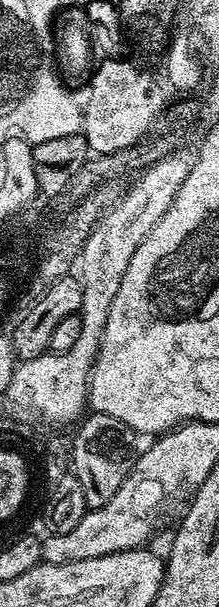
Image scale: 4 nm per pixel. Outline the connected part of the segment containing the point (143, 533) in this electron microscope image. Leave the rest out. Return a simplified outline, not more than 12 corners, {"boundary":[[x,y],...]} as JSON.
{"boundary":[[131,474],[112,502],[42,540],[48,564],[149,545],[164,504],[156,478]]}

